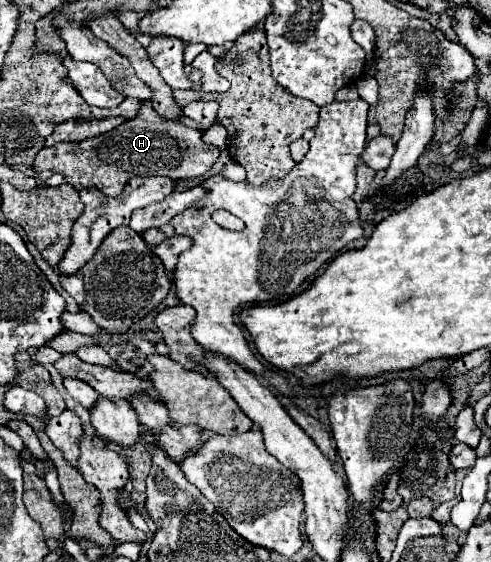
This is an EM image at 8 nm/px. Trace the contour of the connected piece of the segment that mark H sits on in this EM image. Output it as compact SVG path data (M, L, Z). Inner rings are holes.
M145 102L139 112L141 114L137 118L123 122L107 134L83 140L79 144L61 142L51 148L43 148L35 158L33 170L53 170L55 174L63 174L65 182L75 190L93 186L107 196L119 196L125 182L133 176L167 176L173 180L199 178L219 158L219 148L205 144L197 130L175 120L161 118L149 102Z

